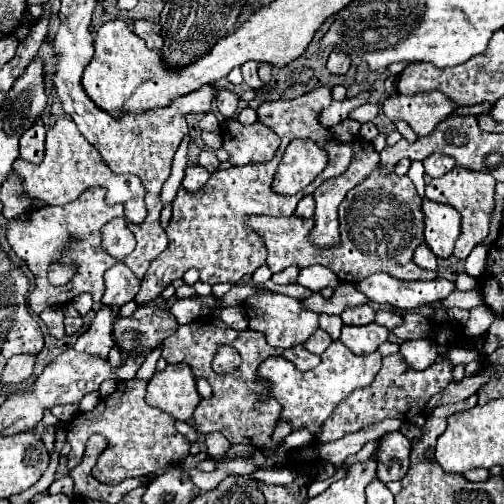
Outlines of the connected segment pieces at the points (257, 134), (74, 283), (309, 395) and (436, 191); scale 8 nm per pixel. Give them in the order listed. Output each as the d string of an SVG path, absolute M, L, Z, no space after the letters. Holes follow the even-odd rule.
M232 118L230 122L222 122L222 128L224 128L222 148L230 154L228 162L232 166L268 162L280 144L280 138L260 122L242 126L238 120Z
M86 190L74 202L68 202L64 206L50 206L30 212L24 224L10 220L8 242L36 276L36 288L28 296L28 304L34 314L40 314L48 306L70 304L70 300L82 292L92 294L94 302L100 302L104 294L102 274L108 270L104 268L104 252L100 248L100 228L116 217L123 217L122 205L106 206L104 190ZM54 260L78 262L78 272L66 286L52 286L46 278L46 268Z
M336 340L322 354L322 362L314 370L302 372L296 370L290 360L282 356L270 356L258 366L258 380L266 384L268 394L282 406L280 420L286 420L292 430L308 428L312 436L318 436L322 430L322 422L332 414L334 406L338 406L338 402L350 396L356 388L370 386L380 368L382 356L378 352L372 352L368 356L356 356L340 340Z
M456 166L454 170L450 170L448 174L440 178L432 178L426 184L426 198L448 204L462 214L462 234L458 236L458 242L454 244L454 256L460 260L466 260L472 248L478 242L482 242L488 234L488 222L490 222L488 214L494 208L494 186L496 186L496 180L490 174L466 170L460 166Z

